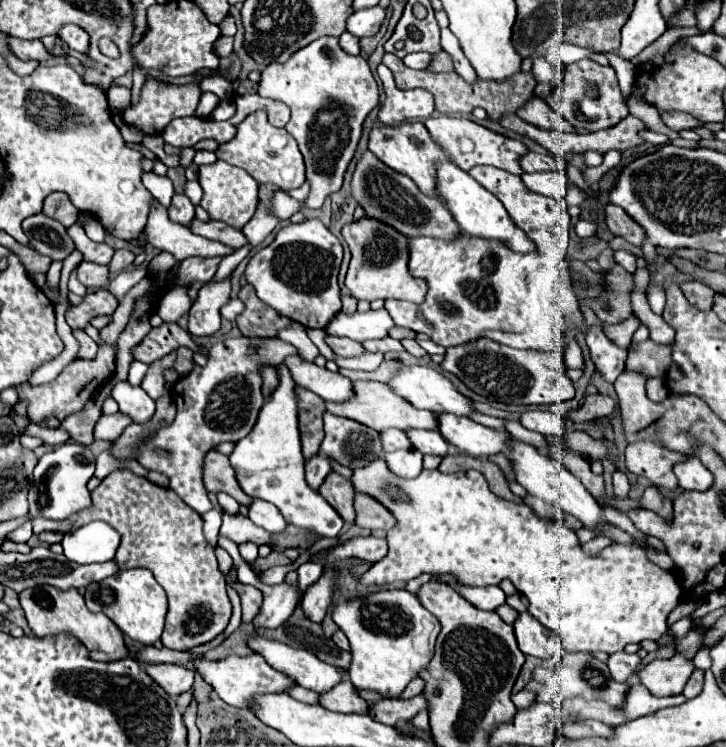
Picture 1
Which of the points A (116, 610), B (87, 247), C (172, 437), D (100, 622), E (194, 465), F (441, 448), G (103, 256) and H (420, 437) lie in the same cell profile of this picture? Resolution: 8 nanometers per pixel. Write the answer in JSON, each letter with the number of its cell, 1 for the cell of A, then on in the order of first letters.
{"A":1,"B":2,"C":3,"D":4,"E":3,"F":5,"G":2,"H":5}

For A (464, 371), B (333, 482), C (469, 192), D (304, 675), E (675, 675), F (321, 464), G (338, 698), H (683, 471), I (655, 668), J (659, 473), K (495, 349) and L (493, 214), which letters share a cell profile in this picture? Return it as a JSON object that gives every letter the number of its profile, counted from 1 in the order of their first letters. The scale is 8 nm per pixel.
{"A":1,"B":2,"C":3,"D":4,"E":5,"F":6,"G":7,"H":8,"I":5,"J":9,"K":1,"L":3}

